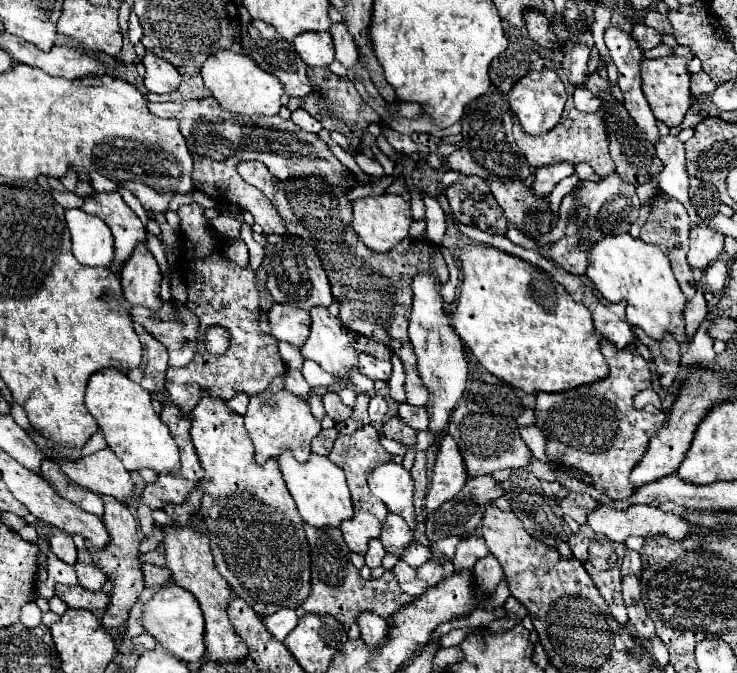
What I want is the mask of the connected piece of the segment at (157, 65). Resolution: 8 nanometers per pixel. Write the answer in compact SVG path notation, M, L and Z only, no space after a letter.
M145 53L145 57L141 59L141 63L145 65L145 87L151 93L171 93L177 89L177 85L181 83L181 75L179 71L165 59L153 55L153 53Z

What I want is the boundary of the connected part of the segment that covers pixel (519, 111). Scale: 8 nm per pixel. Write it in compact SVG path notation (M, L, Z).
M551 69L527 73L507 93L507 103L509 103L509 109L511 109L513 117L519 121L521 129L525 133L529 133L529 135L541 135L541 133L553 129L559 123L559 119L561 119L565 101L567 101L565 85L557 77L557 73L551 71Z

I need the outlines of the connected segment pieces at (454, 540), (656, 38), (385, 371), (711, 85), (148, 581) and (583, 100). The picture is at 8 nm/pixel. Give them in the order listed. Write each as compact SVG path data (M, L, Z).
M449 537L449 539L443 539L443 541L437 541L437 543L433 543L433 547L431 547L431 553L433 555L441 555L441 557L447 557L447 559L453 559L453 553L455 553L455 547L457 547L457 543L461 541L463 537Z
M635 25L633 27L633 37L643 49L653 49L653 47L661 45L661 41L663 41L661 33L651 29L651 27L647 27L647 25Z
M361 353L359 355L359 373L367 375L369 379L377 381L389 381L389 375L391 375L391 361L379 361L371 355L365 355Z
M703 71L691 75L691 93L695 97L697 95L711 95L715 89L717 89L717 83L711 81L709 75L703 75Z
M143 563L143 575L145 575L145 585L147 587L161 587L167 581L171 581L171 571L169 569L149 565L149 563Z
M581 85L573 93L573 103L581 113L595 113L601 105L601 99L597 95L593 95L585 85Z

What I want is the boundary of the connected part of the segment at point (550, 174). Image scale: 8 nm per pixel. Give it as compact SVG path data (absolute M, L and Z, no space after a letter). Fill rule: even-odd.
M557 163L557 165L549 165L549 167L539 167L535 171L535 181L531 185L533 195L547 197L561 179L571 177L571 175L573 175L573 165L569 165L569 163Z

